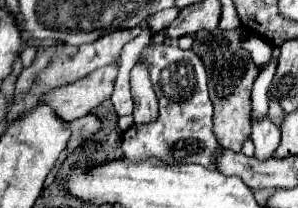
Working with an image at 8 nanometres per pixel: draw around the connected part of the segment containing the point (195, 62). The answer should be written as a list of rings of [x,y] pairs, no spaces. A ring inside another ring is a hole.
[[[147,46],[139,62],[149,64],[149,76],[153,90],[159,98],[159,118],[145,126],[131,126],[123,134],[123,154],[129,160],[145,160],[151,156],[167,162],[195,162],[207,168],[215,168],[213,156],[219,150],[215,134],[211,130],[213,104],[207,92],[207,72],[201,58],[193,50],[181,50],[179,46]]]

